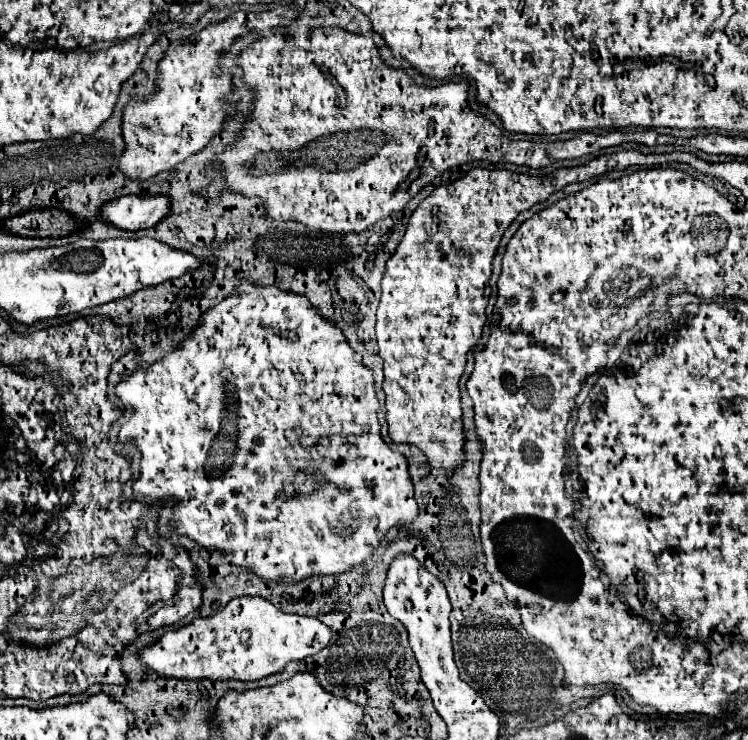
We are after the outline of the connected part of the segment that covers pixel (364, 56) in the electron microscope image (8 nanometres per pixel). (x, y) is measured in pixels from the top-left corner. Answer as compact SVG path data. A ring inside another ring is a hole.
M318 28L318 30L298 30L294 36L272 36L272 38L260 38L250 42L242 54L236 60L242 70L244 70L244 82L248 86L252 86L256 90L254 96L254 110L252 110L252 118L248 120L244 134L240 134L238 142L228 148L226 152L222 152L222 174L228 182L228 186L248 198L252 196L260 196L266 204L266 214L274 220L298 220L302 224L306 224L308 228L318 228L318 230L326 230L326 232L362 232L366 228L370 228L374 222L378 222L384 216L390 216L392 212L400 212L404 210L404 206L410 202L410 198L416 196L416 192L420 192L428 182L432 182L436 176L440 176L446 170L458 168L466 162L472 160L484 160L490 164L518 164L518 166L528 166L528 168L546 168L552 166L558 160L568 160L568 158L580 158L584 154L592 154L598 152L602 148L608 146L620 146L626 142L638 142L638 144L646 144L646 146L658 146L658 144L674 144L674 146L686 146L686 140L680 138L672 138L672 136L660 136L656 132L610 132L610 134L594 134L594 132L582 132L572 140L566 142L522 142L522 140L510 140L506 138L506 134L497 128L482 114L476 114L470 106L468 106L468 90L470 84L464 82L448 82L448 84L440 84L440 86L418 86L412 78L408 78L408 74L398 66L390 66L386 62L382 62L378 48L374 44L374 40L370 36L364 34L350 34L346 30L340 28ZM418 154L424 154L422 158L422 174L420 174L420 184L412 184L410 188L402 188L402 184L406 182L406 178L410 176L410 172L416 168L418 162Z

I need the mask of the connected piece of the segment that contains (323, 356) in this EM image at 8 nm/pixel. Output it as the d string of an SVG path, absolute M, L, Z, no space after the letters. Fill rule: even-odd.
M242 280L232 296L204 312L200 320L202 324L188 340L184 340L182 348L158 360L148 370L136 370L134 374L124 376L122 382L116 386L118 398L126 408L130 408L130 416L120 430L120 442L130 438L134 446L142 452L142 476L134 482L134 490L150 498L188 494L184 500L176 500L174 504L176 522L172 522L172 528L178 534L192 538L208 550L222 552L228 562L246 566L266 580L300 582L314 574L342 574L348 568L362 564L378 548L390 526L398 522L410 522L418 516L414 486L408 476L408 464L402 454L392 452L388 444L380 438L380 423L377 417L379 402L374 394L372 370L362 364L360 356L348 346L344 334L336 326L332 326L330 320L324 320L314 308L310 308L306 296L284 292L276 288L276 284L262 286ZM296 488L312 488L312 492L296 492Z

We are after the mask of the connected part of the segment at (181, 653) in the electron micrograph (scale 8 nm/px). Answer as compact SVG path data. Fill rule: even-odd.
M242 596L234 598L226 604L222 612L210 618L196 618L188 626L182 626L176 632L166 632L158 642L140 650L140 660L148 664L154 672L172 676L172 678L186 678L186 680L260 680L264 676L280 672L288 662L302 660L312 656L328 646L332 632L316 618L298 616L298 614L284 614L276 606L272 606L264 598Z

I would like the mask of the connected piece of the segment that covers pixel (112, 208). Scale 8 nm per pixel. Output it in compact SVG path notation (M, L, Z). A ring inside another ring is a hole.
M122 196L104 204L102 218L122 230L156 226L170 214L170 196Z

